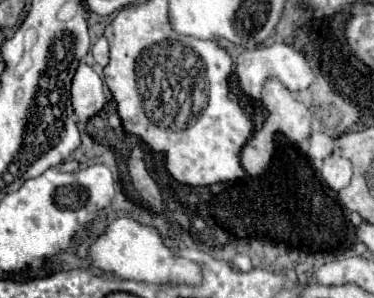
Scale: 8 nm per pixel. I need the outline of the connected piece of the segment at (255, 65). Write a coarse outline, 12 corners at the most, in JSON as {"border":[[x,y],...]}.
{"border":[[277,41],[237,57],[241,89],[259,99],[267,77],[297,93],[315,81],[309,59]]}

